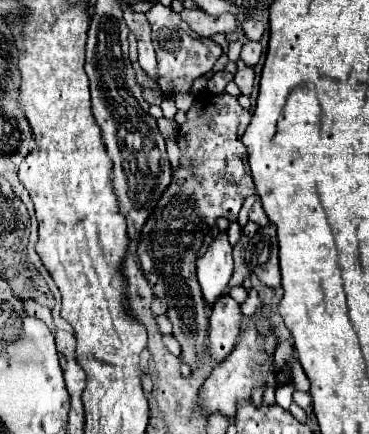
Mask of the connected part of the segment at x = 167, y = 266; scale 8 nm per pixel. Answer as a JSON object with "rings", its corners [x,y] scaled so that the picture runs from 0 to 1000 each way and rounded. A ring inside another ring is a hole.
{"rings":[[[615,212],[534,221],[507,253],[501,286],[480,300],[480,336],[496,355],[491,378],[469,392],[463,424],[404,493],[371,567],[371,590],[393,622],[388,631],[415,677],[453,700],[469,774],[491,793],[491,825],[518,853],[539,843],[566,783],[561,705],[528,636],[534,576],[572,535],[572,521],[583,521],[583,507],[610,498],[615,507],[642,512],[659,456],[675,442],[691,442],[669,350],[653,327],[675,281],[680,263]]]}

